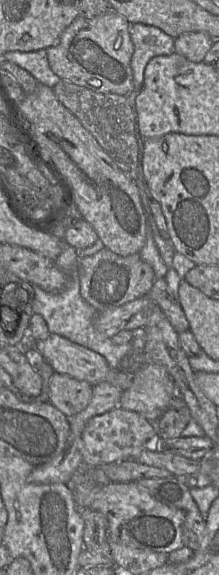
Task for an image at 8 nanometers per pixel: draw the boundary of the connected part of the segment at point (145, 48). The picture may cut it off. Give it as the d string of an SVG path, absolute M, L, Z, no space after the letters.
M135 23L130 26L134 44L131 60L135 89L127 95L129 102L136 105L136 97L144 83L148 62L156 56L167 56L175 52L175 39L155 26Z

